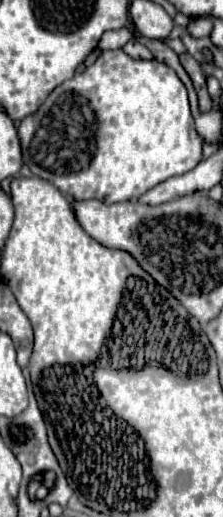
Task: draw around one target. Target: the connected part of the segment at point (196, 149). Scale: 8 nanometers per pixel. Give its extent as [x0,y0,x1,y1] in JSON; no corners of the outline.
[19,49,203,203]

